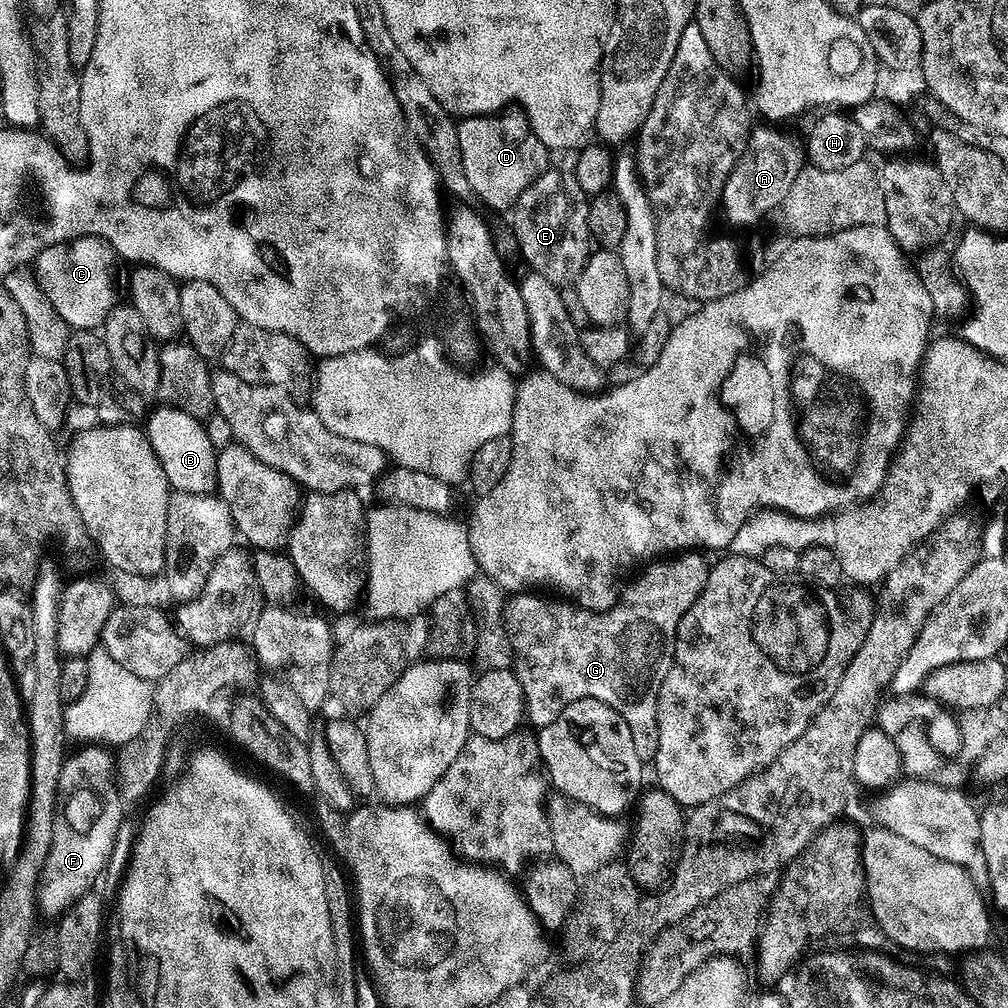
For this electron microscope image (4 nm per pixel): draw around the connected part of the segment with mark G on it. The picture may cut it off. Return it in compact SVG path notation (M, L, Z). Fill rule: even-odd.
M693 550L679 558L651 563L644 576L637 575L633 584L621 591L616 605L605 612L591 612L560 598L547 600L544 594L513 595L506 604L506 620L516 651L514 671L527 702L527 723L536 730L545 728L570 702L594 698L626 718L638 758L655 761L658 694L672 669L678 622L702 594L708 577L709 561L700 556Z

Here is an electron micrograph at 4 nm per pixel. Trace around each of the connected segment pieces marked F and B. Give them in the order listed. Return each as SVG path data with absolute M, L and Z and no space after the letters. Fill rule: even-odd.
M96 742L77 748L80 749L73 756L71 753L65 759L62 778L58 778L54 842L38 889L39 907L48 912L59 913L68 908L95 885L92 883L103 874L112 856L126 809L117 788L117 761L113 753Z
M171 406L159 407L147 413L146 435L150 446L154 446L154 454L158 454L158 462L162 462L162 470L166 470L169 489L186 494L215 493L218 450L212 445L210 438L206 438L202 421L186 414L186 410L178 410Z

